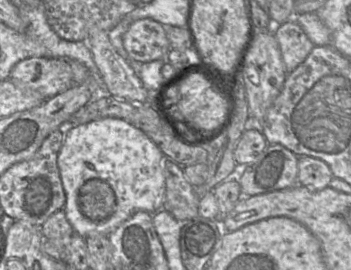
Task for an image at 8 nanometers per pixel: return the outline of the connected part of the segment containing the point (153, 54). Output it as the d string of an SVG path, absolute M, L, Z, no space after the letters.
M150 18L130 24L123 35L123 47L129 59L139 63L164 59L171 49L164 26Z

